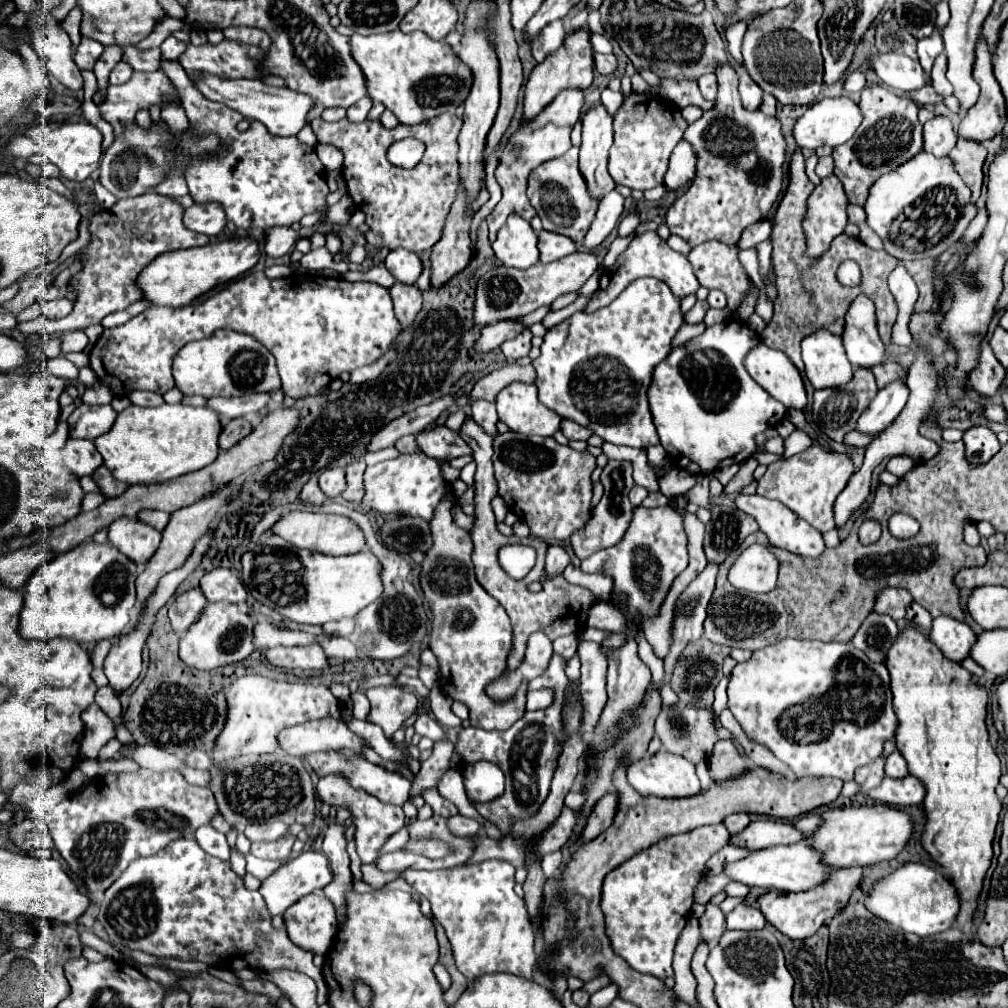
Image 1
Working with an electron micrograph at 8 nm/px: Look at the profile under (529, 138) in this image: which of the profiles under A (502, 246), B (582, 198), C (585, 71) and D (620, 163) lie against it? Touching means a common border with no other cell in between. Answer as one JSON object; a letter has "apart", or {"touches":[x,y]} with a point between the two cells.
{"A":{"touches":[505,223]},"B":{"touches":[529,175]},"C":{"touches":[551,102]},"D":"apart"}

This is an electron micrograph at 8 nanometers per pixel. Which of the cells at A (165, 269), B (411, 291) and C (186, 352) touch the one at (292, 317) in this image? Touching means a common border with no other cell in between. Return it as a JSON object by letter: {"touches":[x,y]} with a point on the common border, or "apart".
{"A":{"touches":[173,308]},"B":{"touches":[393,309]},"C":{"touches":[234,331]}}

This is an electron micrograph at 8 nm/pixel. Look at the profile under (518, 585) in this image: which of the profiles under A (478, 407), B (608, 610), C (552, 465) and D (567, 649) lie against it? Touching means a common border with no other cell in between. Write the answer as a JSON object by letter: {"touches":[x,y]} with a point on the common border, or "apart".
{"A":{"touches":[482,426]},"B":{"touches":[588,613]},"C":{"touches":[492,465]},"D":{"touches":[564,635]}}

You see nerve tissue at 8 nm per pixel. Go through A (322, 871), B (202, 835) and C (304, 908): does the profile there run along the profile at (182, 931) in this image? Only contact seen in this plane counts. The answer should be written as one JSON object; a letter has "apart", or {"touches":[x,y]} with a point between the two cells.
{"A":{"touches":[265,903]},"B":{"touches":[208,852]},"C":{"touches":[297,944]}}

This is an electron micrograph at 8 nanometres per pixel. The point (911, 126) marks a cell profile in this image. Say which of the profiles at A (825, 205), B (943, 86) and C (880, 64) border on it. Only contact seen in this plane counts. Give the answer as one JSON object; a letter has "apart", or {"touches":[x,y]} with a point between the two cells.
{"A":{"touches":[843,186]},"B":"apart","C":{"touches":[894,89]}}

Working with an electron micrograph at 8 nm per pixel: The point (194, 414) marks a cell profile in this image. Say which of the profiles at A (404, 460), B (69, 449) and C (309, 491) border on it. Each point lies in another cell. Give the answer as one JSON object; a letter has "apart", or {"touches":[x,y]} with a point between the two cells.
{"A":"apart","B":{"touches":[97,451]},"C":"apart"}

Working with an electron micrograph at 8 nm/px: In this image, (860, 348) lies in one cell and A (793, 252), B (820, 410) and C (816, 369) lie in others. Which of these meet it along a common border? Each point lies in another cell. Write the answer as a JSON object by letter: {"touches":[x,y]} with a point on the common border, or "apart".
{"A":{"touches":[875,316]},"B":{"touches":[862,366]},"C":{"touches":[845,352]}}

